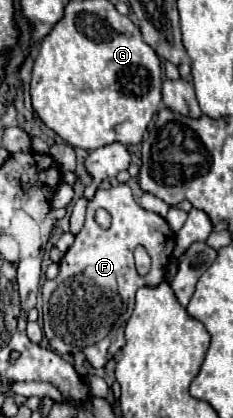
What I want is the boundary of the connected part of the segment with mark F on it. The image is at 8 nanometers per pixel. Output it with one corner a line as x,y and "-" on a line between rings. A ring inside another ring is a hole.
119,184
119,186
111,186
111,188
97,188
93,200
89,202
87,208
87,218
85,224
81,228
81,232
75,236
73,246
65,252
65,256
61,258
59,266
59,276
55,280
47,280
43,284
43,332
49,338
49,344
53,346
53,350
61,352
61,354
75,354
75,352
83,352
87,362
93,368
103,368
113,354
117,352
119,344
123,348
125,338
123,338
123,328
133,312
135,306
135,292
145,286
147,282
163,282
165,274
167,274
167,266
169,266
169,258
173,254
175,248
175,232
167,226
167,222
153,212
143,210
133,194
131,188
127,184
-
99,208
105,208
111,214
111,226
109,228
99,228
99,224
95,222
95,212
-
137,246
145,246
153,264
147,276
139,276
135,270
135,260
133,260
133,250

